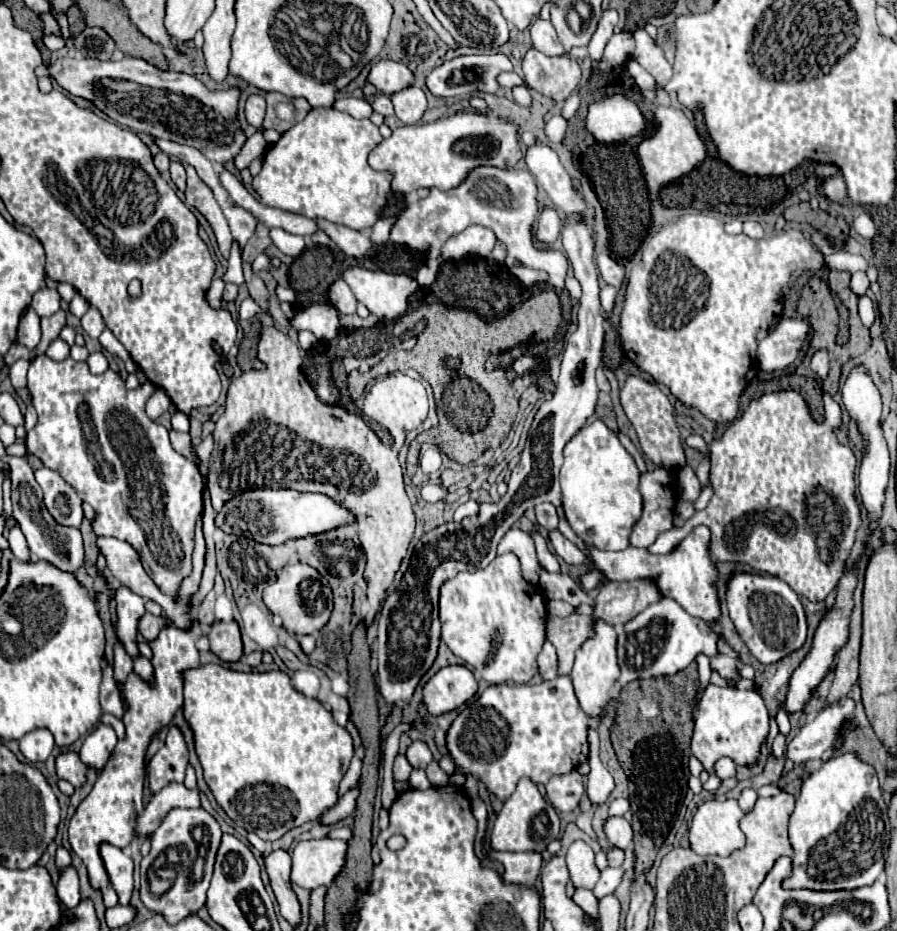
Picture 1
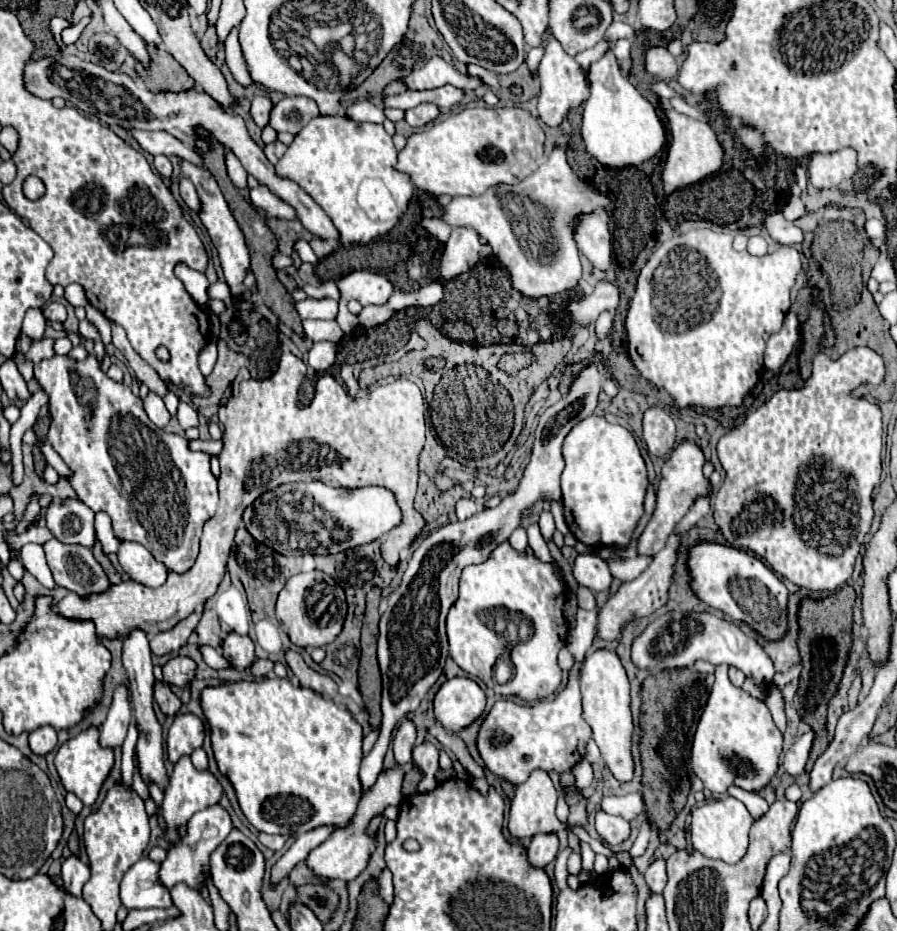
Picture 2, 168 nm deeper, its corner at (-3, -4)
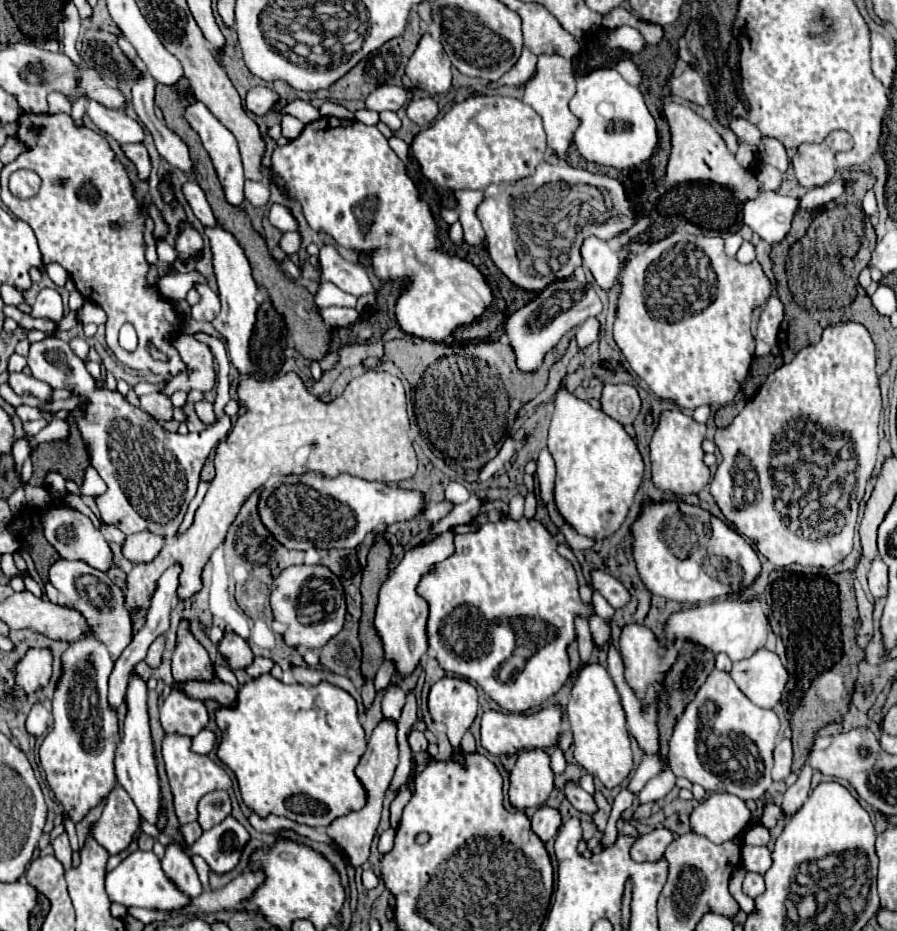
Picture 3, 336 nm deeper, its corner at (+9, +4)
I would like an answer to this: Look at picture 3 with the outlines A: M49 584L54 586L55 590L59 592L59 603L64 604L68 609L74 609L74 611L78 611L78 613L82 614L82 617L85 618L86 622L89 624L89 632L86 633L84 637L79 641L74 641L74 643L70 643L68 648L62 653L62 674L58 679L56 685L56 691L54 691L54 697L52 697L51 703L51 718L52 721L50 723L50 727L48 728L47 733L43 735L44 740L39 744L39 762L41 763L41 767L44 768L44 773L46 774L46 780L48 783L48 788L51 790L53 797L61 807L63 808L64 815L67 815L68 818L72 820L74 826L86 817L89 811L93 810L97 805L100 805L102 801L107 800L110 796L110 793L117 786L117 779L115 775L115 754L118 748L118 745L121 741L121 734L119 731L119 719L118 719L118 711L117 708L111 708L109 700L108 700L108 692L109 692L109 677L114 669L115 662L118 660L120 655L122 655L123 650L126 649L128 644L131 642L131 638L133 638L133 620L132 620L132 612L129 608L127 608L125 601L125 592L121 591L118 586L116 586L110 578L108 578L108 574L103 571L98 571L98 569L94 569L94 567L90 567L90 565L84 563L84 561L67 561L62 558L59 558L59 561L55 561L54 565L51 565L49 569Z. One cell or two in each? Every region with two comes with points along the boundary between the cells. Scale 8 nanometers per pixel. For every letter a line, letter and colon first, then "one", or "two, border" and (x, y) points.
A: one

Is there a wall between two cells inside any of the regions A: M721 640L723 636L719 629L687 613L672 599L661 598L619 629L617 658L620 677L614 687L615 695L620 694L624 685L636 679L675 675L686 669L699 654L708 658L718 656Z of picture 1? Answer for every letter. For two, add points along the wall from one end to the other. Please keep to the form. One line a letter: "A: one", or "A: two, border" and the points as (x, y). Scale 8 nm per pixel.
A: one

